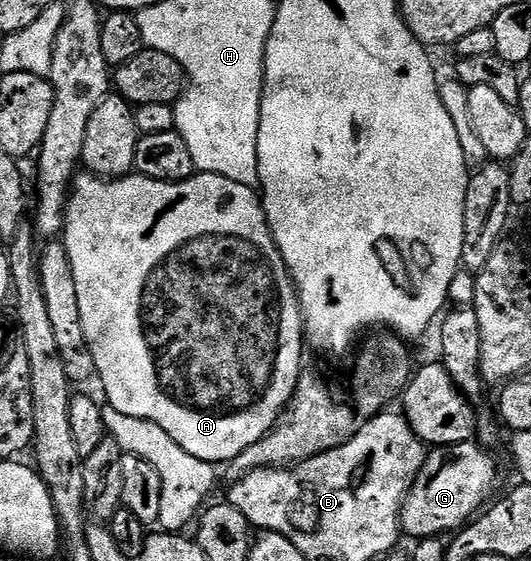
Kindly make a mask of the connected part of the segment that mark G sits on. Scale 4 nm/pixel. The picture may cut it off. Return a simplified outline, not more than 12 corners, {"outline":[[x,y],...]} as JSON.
{"outline":[[472,441],[428,454],[403,503],[412,540],[467,526],[499,471]]}

